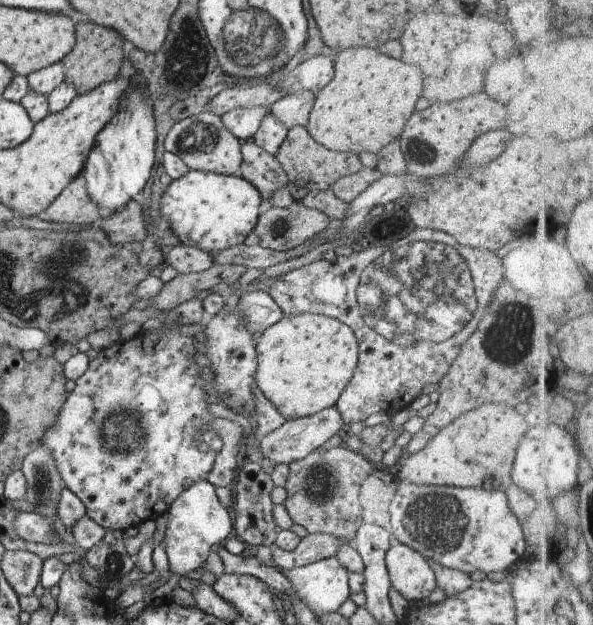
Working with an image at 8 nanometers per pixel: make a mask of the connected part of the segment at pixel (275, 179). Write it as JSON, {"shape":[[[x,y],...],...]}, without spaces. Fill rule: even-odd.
{"shape":[[[252,141],[241,145],[242,174],[260,192],[260,213],[272,208],[271,196],[278,189],[291,188],[288,175],[275,155],[264,151]]]}

